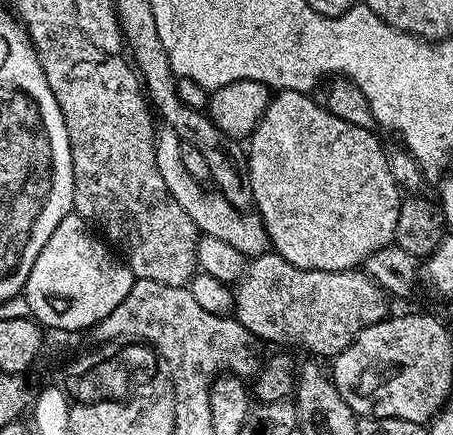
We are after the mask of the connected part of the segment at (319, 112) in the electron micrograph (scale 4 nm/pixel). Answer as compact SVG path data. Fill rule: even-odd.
M282 89L270 100L267 111L261 116L261 122L253 129L253 132L249 134L247 138L247 160L249 162L249 186L253 192L253 203L255 206L255 212L260 217L261 222L265 225L265 230L269 236L269 244L272 252L278 253L283 259L287 259L287 263L291 263L295 267L300 269L310 269L311 271L343 271L344 269L357 269L358 267L364 266L365 261L375 251L379 251L383 247L394 244L394 237L396 235L396 224L399 223L399 215L402 206L403 193L399 188L396 179L392 177L392 173L389 170L389 158L387 156L387 149L381 146L381 141L376 137L374 130L364 129L363 127L353 126L346 119L341 119L337 115L332 114L329 109L325 107L320 100L312 101L314 98L308 93L300 93L299 91L291 91L290 89Z

